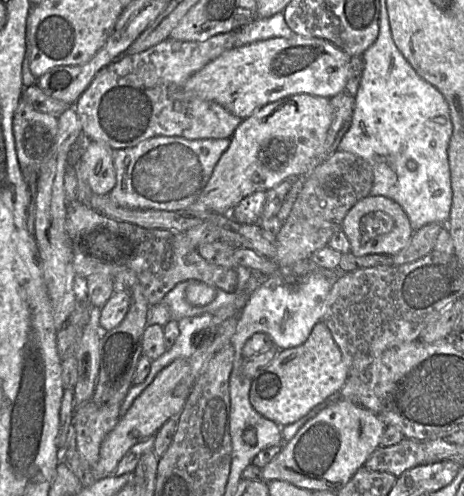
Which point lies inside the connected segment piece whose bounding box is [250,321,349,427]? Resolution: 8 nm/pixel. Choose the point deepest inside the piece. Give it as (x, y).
(298, 379)

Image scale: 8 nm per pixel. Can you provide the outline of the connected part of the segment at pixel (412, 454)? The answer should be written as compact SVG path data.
M405 438L392 446L379 446L365 466L373 471L388 472L397 477L406 471L427 464L423 441Z

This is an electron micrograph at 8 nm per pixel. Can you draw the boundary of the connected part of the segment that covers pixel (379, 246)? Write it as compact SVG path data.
M368 196L360 200L347 213L342 230L351 244L351 253L356 257L366 255L395 256L410 242L414 231L403 208L390 198Z

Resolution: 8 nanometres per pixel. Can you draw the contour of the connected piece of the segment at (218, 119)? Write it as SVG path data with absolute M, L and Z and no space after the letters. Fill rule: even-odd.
M236 31L221 33L204 41L179 41L172 38L132 55L125 55L101 69L77 102L72 105L89 140L104 143L112 149L128 148L156 136L178 136L189 140L231 138L243 119L221 105L201 99L185 89L190 76L225 51L234 48Z

